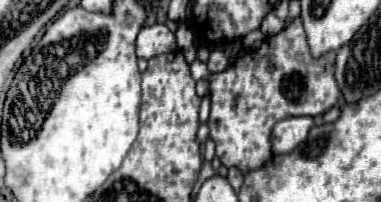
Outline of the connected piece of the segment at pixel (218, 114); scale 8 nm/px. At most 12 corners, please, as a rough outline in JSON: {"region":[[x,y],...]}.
{"region":[[300,16],[230,64],[212,50],[208,128],[222,164],[272,158],[270,132],[340,98],[336,52]]}

